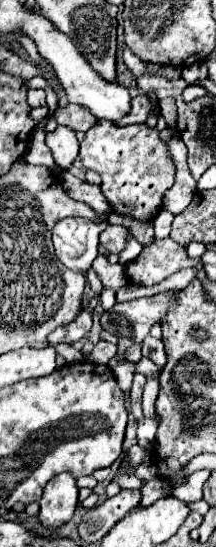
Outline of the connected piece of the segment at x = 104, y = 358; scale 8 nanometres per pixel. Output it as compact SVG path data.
M99 341L93 347L93 351L87 355L87 359L93 361L95 365L107 365L115 357L115 353L117 353L117 345L107 343L107 341Z

